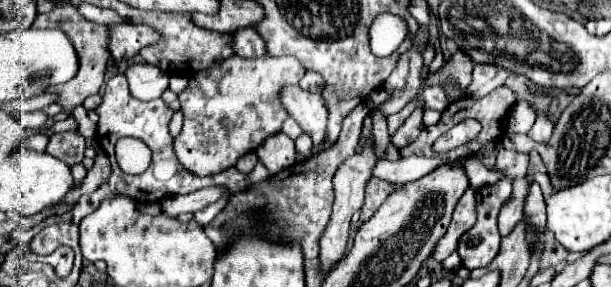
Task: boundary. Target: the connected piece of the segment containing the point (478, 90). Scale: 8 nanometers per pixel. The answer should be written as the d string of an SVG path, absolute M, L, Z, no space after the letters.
M475 64L467 94L475 99L483 98L491 90L503 86L507 76L509 76L509 72L505 68L491 66L491 64Z

